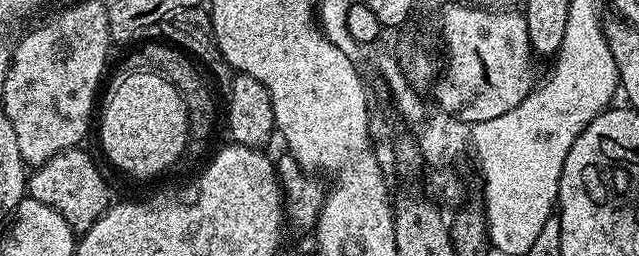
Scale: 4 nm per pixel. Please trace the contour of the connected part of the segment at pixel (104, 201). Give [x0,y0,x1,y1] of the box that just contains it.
[26,147,110,234]

